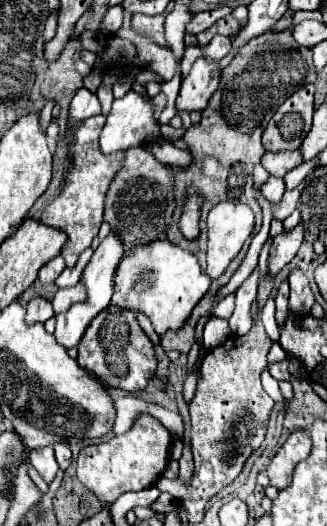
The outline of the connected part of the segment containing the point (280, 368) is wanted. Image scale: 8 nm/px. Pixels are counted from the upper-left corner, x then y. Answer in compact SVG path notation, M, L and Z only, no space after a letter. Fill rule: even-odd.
M284 359L284 361L280 361L280 363L270 363L270 365L268 365L268 371L270 371L270 375L272 375L274 379L278 379L278 381L288 381L288 379L290 379L288 359Z

